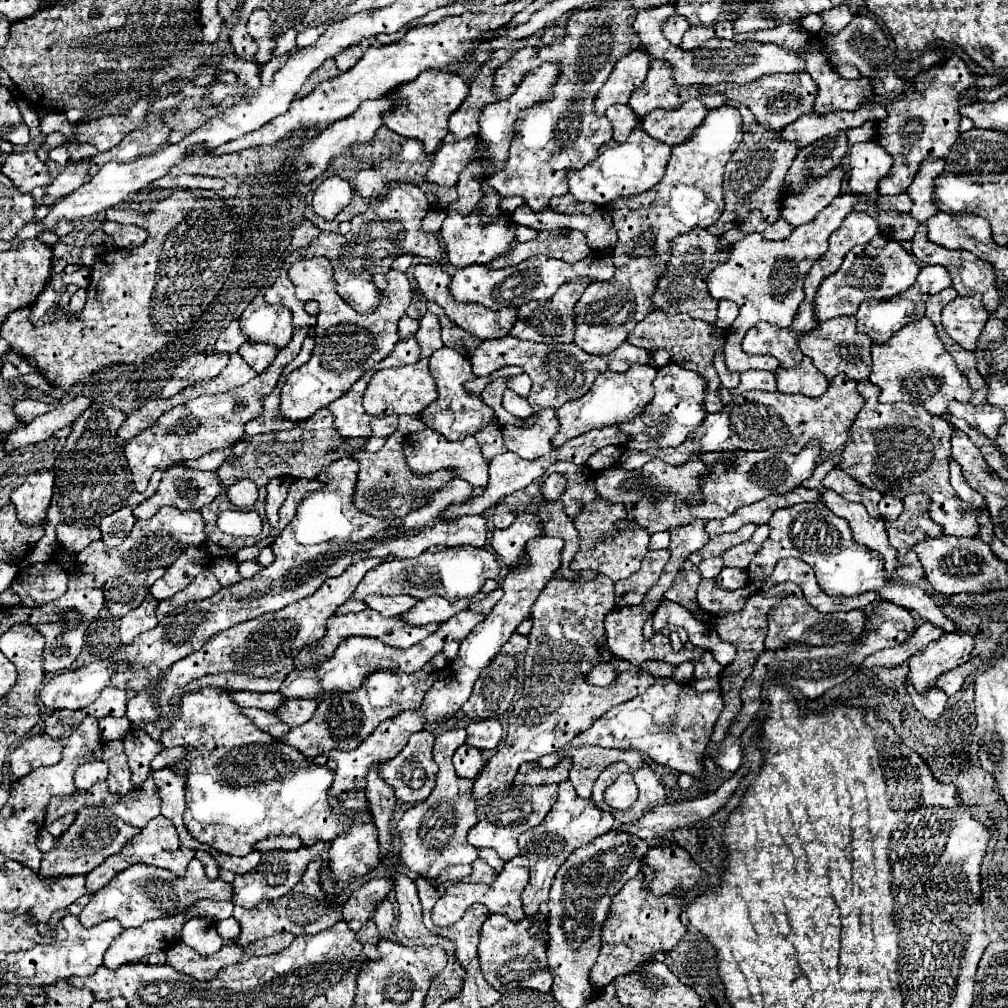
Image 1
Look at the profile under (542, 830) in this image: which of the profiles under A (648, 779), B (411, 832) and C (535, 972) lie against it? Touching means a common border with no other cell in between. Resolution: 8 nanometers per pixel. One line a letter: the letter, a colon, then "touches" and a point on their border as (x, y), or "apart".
A: touches (614, 819)
B: apart
C: touches (534, 915)

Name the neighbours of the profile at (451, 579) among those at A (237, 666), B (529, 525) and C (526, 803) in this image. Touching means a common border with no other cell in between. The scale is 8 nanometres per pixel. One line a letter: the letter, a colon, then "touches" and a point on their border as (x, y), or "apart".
A: touches (363, 577)
B: touches (498, 558)
C: apart

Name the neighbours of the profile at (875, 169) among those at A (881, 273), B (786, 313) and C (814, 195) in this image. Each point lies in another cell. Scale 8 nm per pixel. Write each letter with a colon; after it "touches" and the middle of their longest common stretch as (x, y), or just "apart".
A: apart
B: touches (852, 193)
C: touches (845, 175)

